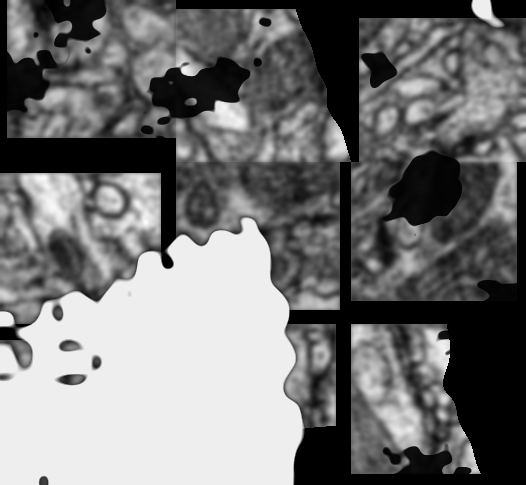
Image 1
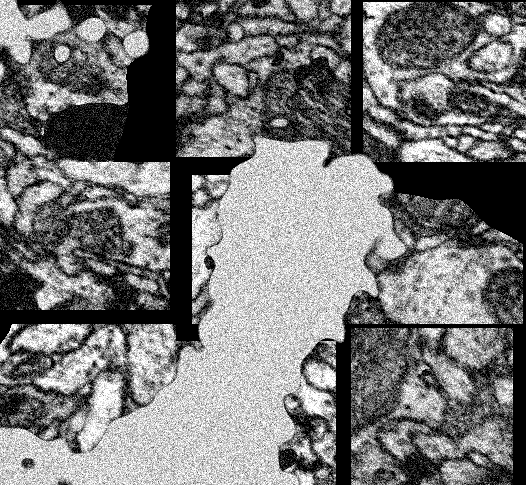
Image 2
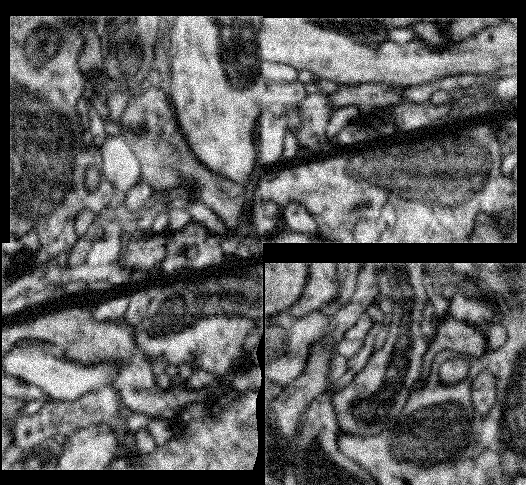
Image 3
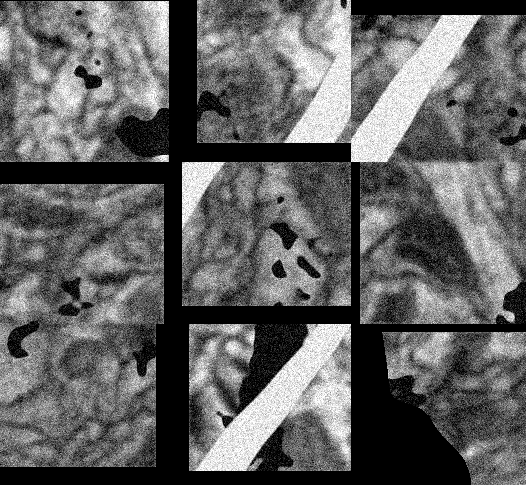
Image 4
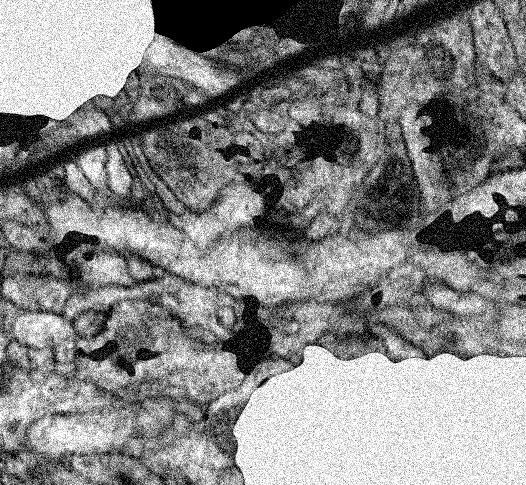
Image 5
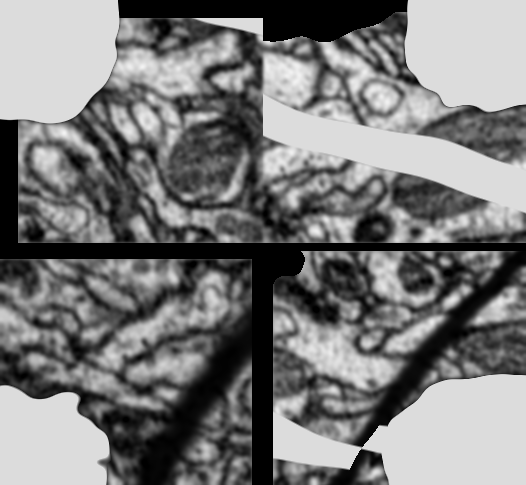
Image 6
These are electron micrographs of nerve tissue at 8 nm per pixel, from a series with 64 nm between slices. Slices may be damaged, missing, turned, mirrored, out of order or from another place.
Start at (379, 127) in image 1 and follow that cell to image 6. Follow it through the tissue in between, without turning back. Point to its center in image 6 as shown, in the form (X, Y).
(167, 109)

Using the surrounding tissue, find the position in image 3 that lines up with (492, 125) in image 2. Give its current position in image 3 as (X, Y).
(387, 338)

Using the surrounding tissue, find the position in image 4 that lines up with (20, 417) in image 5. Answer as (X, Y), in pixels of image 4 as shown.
(157, 98)

